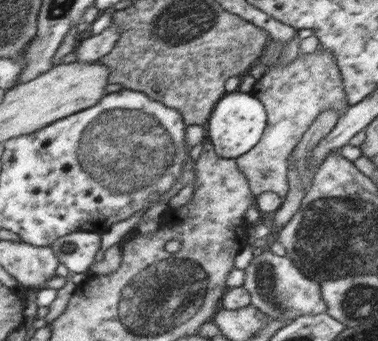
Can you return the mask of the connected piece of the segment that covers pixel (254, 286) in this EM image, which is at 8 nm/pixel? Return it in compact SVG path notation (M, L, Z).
M265 249L251 258L243 272L242 287L251 295L251 304L268 318L285 320L287 324L300 316L326 312L325 303L320 297L320 283L305 276L286 255L277 256Z

